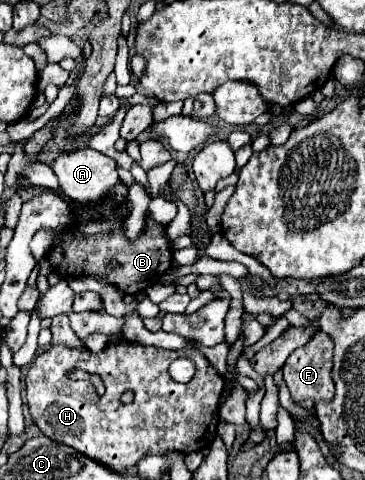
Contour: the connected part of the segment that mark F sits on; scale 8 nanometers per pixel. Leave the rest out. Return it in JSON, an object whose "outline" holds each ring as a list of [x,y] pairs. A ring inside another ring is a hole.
{"outline":[[[318,330],[310,342],[306,342],[300,350],[294,350],[286,364],[284,364],[284,382],[290,390],[290,396],[294,402],[304,402],[304,400],[312,400],[312,402],[322,402],[322,400],[332,400],[334,394],[334,382],[332,382],[332,354],[334,354],[334,346],[332,346],[332,338],[328,338],[328,334],[324,334],[322,330]]]}

